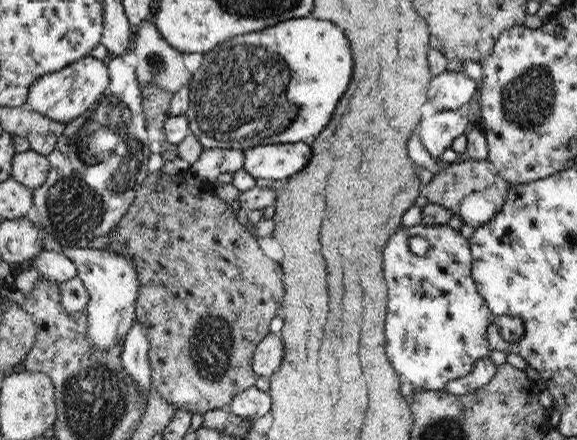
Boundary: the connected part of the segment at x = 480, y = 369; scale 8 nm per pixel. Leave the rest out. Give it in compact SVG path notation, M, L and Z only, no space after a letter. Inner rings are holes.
M488 356L481 358L470 370L470 374L450 380L444 390L452 395L466 395L483 389L497 374L497 366Z

